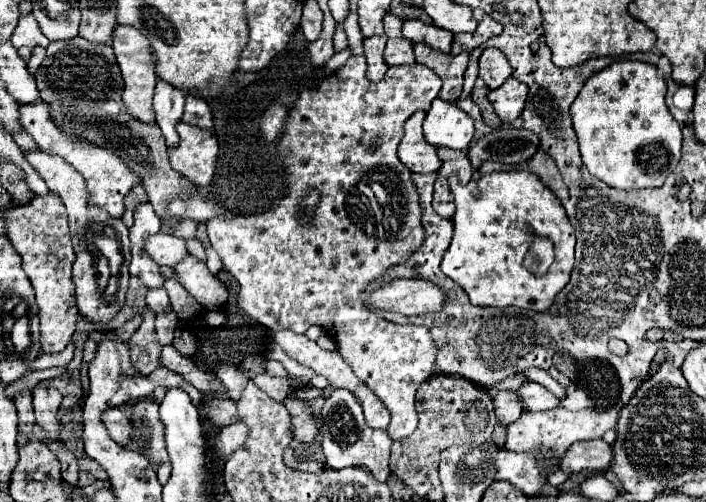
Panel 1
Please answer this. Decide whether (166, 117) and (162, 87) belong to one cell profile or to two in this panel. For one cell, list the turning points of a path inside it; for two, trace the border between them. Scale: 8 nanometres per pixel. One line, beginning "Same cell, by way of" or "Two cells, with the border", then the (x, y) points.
Same cell, by way of (164, 102)

